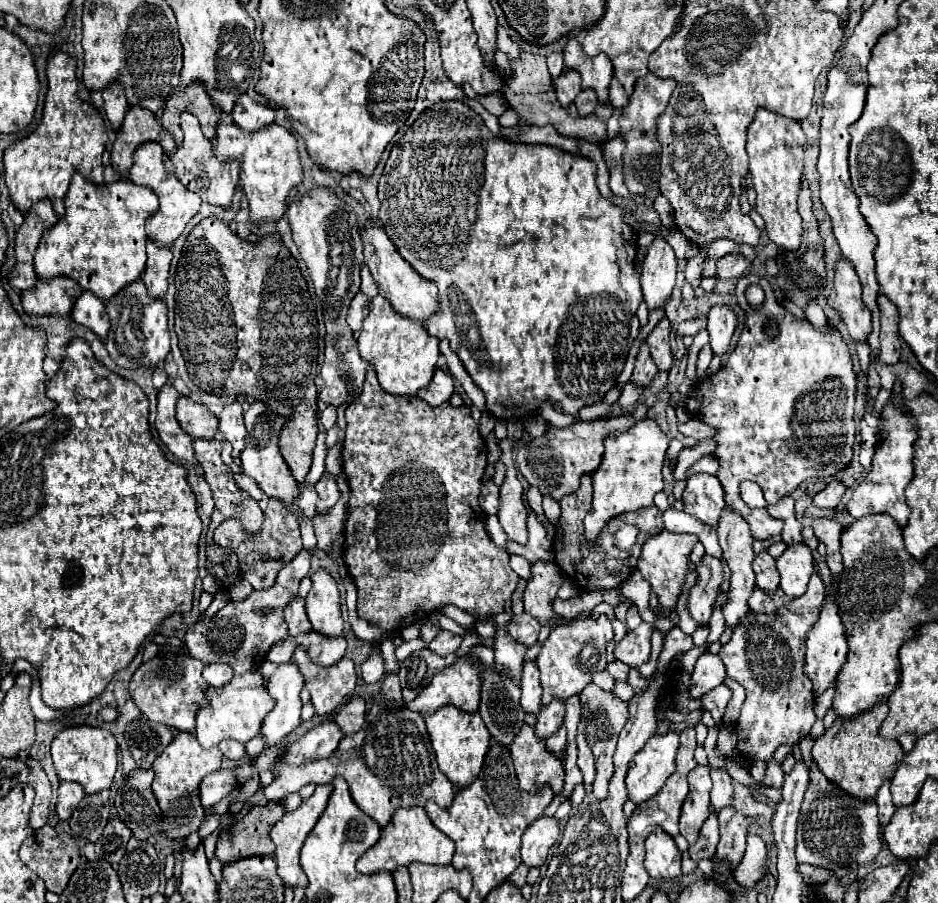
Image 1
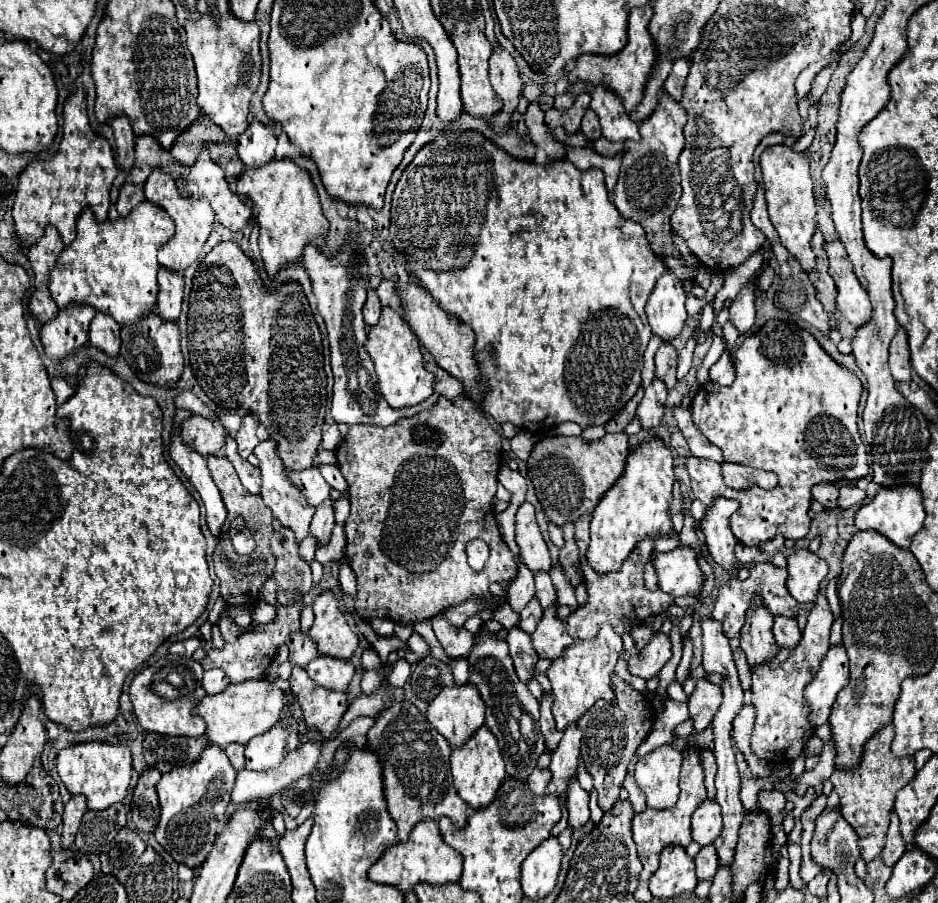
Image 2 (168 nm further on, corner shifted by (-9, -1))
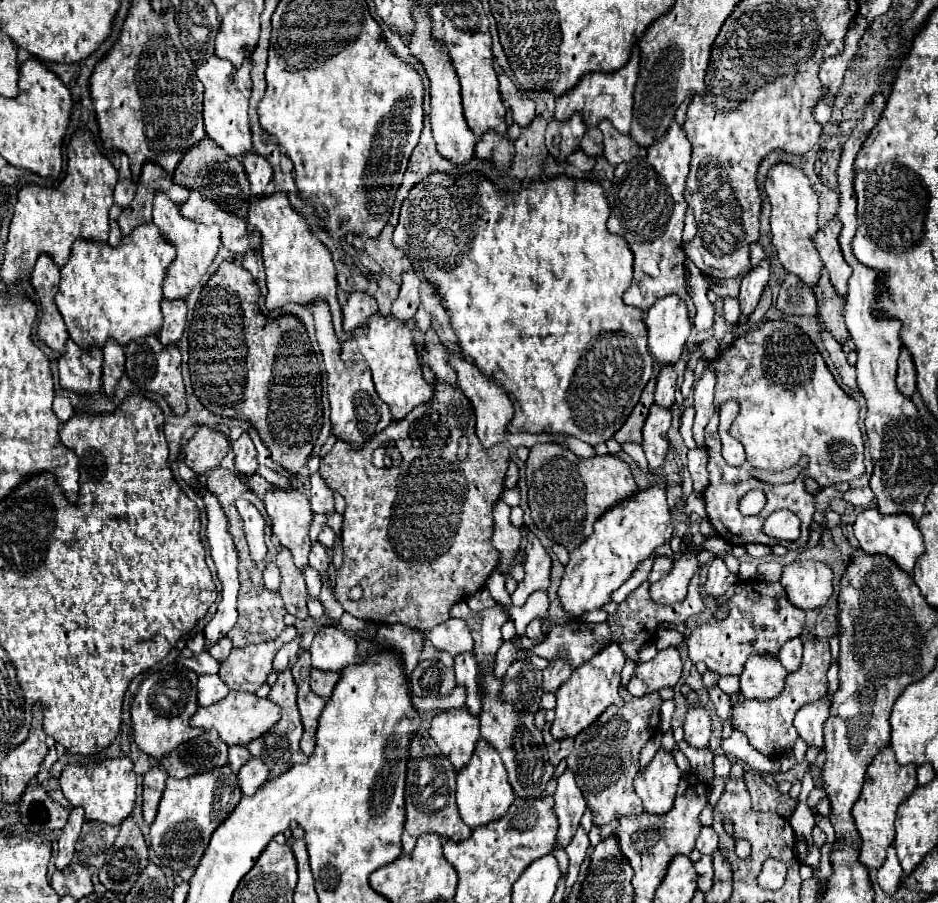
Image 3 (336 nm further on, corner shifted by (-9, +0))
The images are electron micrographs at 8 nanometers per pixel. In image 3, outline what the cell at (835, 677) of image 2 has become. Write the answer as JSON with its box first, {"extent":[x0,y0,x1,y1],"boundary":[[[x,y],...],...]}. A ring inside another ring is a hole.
{"extent":[794,694,830,746],"boundary":[[[830,694],[822,696],[820,700],[802,706],[796,712],[794,718],[794,726],[800,734],[800,738],[804,738],[804,742],[808,746],[822,746],[822,726],[828,718],[828,710],[830,710]]]}

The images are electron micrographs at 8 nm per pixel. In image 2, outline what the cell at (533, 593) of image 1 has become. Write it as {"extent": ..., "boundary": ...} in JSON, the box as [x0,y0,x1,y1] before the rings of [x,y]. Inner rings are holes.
{"extent":[534,605,574,659],"boundary":[[[552,605],[550,609],[544,611],[542,621],[538,623],[536,631],[534,631],[534,651],[538,653],[540,659],[558,659],[562,657],[562,653],[574,643],[574,639],[566,633],[566,627],[560,619],[556,619],[556,605]]]}

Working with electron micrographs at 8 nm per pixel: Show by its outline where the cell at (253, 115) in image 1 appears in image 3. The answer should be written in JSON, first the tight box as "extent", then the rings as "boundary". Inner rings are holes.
{"extent":[242,152,272,196],"boundary":[[[246,152],[246,154],[242,154],[242,164],[246,168],[252,194],[262,196],[262,192],[266,192],[268,182],[272,180],[272,166],[270,166],[268,158],[264,158],[256,152]]]}

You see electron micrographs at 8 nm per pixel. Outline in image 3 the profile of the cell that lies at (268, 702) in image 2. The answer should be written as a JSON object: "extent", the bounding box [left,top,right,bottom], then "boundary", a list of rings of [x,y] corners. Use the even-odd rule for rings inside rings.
{"extent":[190,692,280,744],"boundary":[[[230,692],[226,698],[218,700],[212,706],[200,706],[196,710],[196,714],[190,718],[190,726],[200,726],[204,730],[216,730],[220,734],[220,738],[228,744],[250,744],[252,740],[256,740],[258,736],[262,736],[264,732],[268,732],[274,724],[278,724],[280,720],[280,708],[268,700],[268,698],[258,698],[252,692]]]}

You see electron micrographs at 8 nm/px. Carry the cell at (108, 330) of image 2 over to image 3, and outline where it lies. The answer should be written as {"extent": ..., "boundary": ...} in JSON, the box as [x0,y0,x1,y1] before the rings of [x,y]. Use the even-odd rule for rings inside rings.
{"extent":[102,340,124,396],"boundary":[[[106,340],[104,348],[104,362],[102,362],[102,390],[112,396],[118,378],[122,376],[124,370],[124,350],[120,344],[116,344],[114,340]]]}

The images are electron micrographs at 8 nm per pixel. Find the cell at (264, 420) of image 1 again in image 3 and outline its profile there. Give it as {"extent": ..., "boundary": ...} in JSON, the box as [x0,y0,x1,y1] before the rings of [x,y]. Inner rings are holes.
{"extent":[264,486,314,570],"boundary":[[[272,486],[264,494],[266,512],[272,520],[272,532],[280,540],[282,546],[290,548],[294,556],[294,564],[302,570],[308,564],[310,552],[310,522],[314,518],[314,510],[306,494],[296,488],[280,488]]]}

